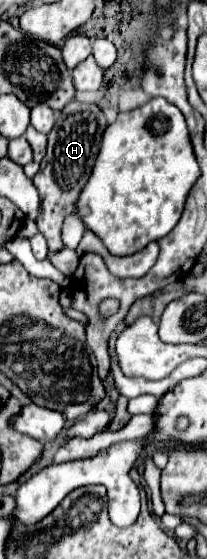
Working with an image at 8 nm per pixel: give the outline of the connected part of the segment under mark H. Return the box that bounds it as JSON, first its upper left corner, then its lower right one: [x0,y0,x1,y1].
[33,102,107,252]

